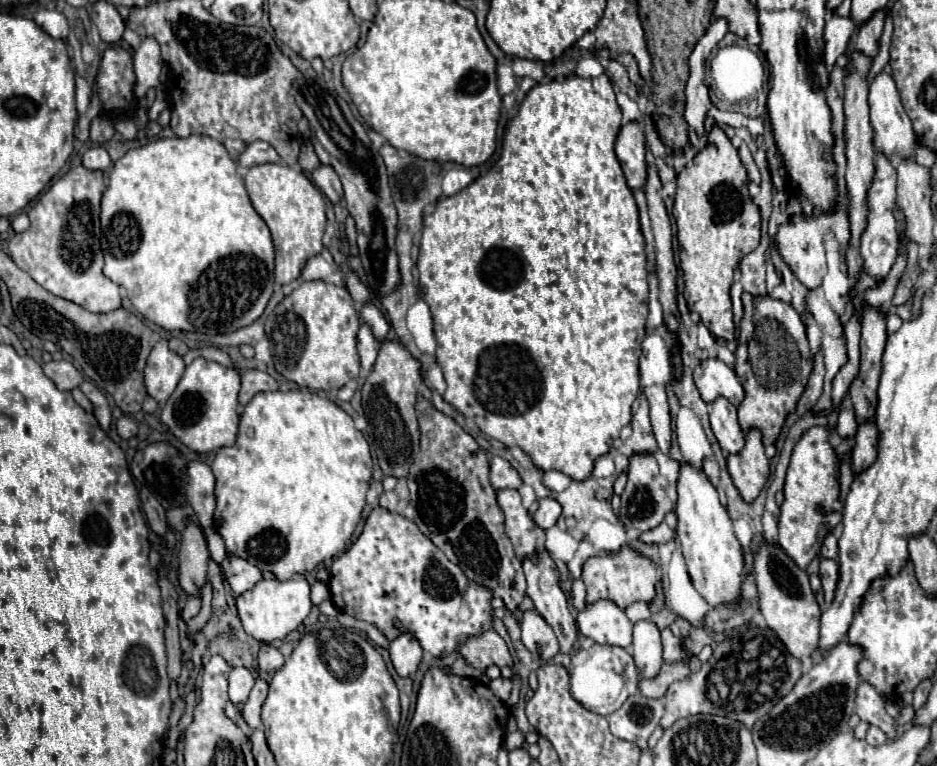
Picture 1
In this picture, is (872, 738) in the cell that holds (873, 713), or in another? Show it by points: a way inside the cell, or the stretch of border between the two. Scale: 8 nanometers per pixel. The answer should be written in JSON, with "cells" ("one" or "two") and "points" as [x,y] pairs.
{"cells":"two","points":[[870,724],[879,727],[879,729],[881,729],[881,731],[883,731],[883,733],[887,735],[888,741]]}

